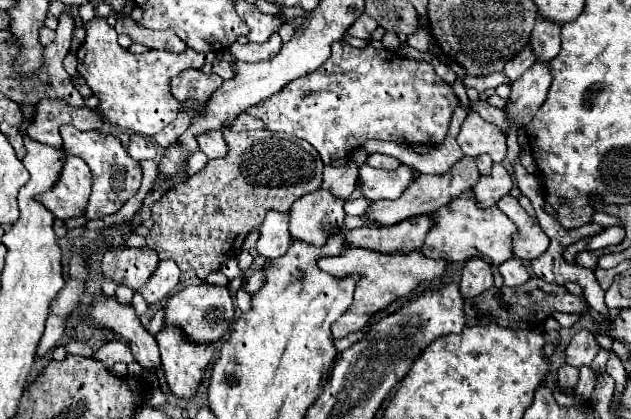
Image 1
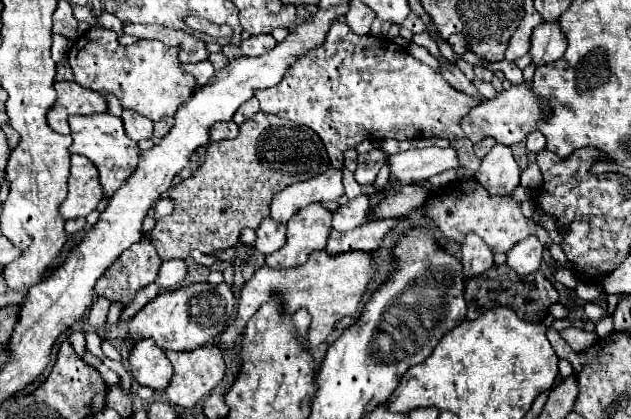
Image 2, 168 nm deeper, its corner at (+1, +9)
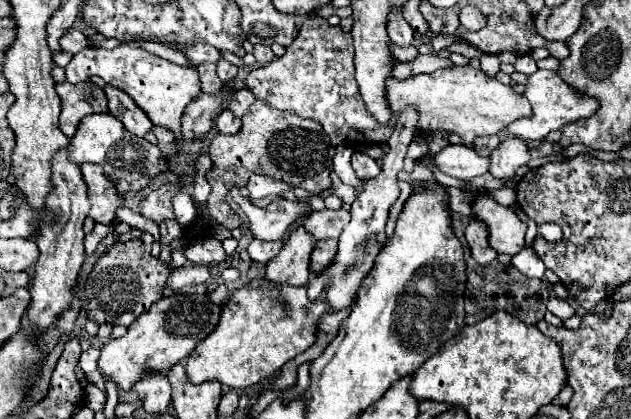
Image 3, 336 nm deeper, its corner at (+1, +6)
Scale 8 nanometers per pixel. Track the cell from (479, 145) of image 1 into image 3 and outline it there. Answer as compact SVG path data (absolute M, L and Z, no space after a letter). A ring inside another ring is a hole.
M537 70L533 76L529 76L529 82L525 86L525 98L531 102L533 116L509 124L507 130L511 136L523 138L527 142L543 140L551 130L559 130L565 124L589 118L599 108L599 100L583 96L581 92L575 92L575 88L571 88L557 72L551 72L551 70Z

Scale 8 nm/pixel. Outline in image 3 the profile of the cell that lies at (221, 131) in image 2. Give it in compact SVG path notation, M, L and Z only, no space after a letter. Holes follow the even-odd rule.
M223 110L217 118L217 130L221 134L237 134L241 128L241 118L235 116L231 110Z

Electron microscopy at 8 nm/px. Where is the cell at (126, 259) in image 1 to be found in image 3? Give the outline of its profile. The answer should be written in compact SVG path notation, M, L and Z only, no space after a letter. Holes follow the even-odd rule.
M143 232L141 238L133 238L125 244L115 242L107 250L101 252L99 260L93 264L87 280L85 280L85 296L87 296L87 318L97 324L111 324L111 326L129 326L137 316L141 316L153 302L163 298L163 290L167 288L167 278L171 270L151 254L153 236Z

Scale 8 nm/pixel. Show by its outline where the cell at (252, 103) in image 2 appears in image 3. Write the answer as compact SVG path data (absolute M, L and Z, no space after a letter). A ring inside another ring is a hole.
M241 88L241 90L235 92L233 100L229 102L229 108L231 108L237 116L243 116L243 114L249 110L249 106L251 106L253 102L255 102L253 92L251 92L249 88Z

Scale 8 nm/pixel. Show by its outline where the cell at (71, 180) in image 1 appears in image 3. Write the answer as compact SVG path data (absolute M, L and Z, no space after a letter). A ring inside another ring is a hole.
M81 164L83 178L89 186L89 200L91 200L91 212L89 216L95 222L109 224L115 220L115 212L125 206L125 196L117 192L115 184L103 176L103 168L97 164Z

